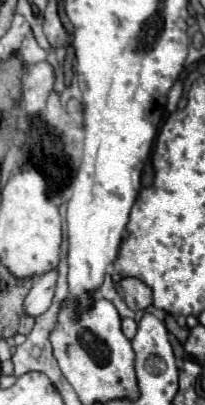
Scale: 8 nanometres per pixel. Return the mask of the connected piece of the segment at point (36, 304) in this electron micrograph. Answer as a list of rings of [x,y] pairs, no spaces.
[[[49,271],[43,277],[35,279],[31,291],[27,293],[27,297],[23,301],[23,311],[29,317],[39,317],[41,313],[45,313],[49,309],[53,291],[55,291],[55,281],[57,281],[57,271]]]

